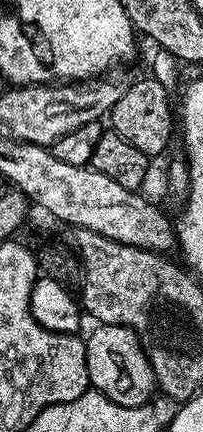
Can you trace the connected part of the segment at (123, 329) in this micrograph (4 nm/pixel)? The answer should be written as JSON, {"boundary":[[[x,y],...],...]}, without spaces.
{"boundary":[[[98,324],[93,328],[95,330],[91,332],[90,338],[85,339],[91,387],[121,406],[136,408],[146,405],[155,397],[156,383],[152,364],[138,333],[131,326]]]}

